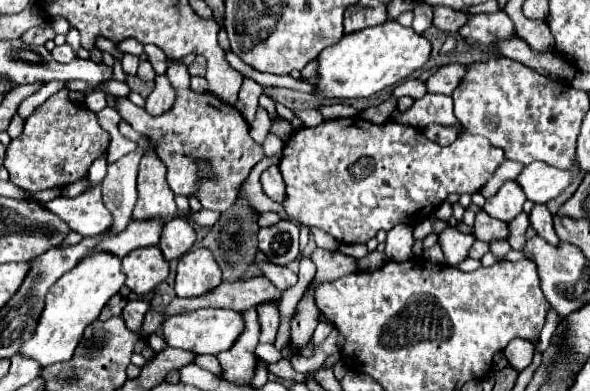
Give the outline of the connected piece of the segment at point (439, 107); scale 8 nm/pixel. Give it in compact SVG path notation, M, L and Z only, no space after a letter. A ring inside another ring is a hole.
M427 93L425 97L417 99L409 111L401 113L401 111L395 109L389 115L389 121L401 123L401 125L411 125L411 127L417 127L417 129L423 129L429 123L439 123L439 125L445 125L445 127L455 127L459 135L463 133L463 127L453 113L453 99L447 97L447 95Z

